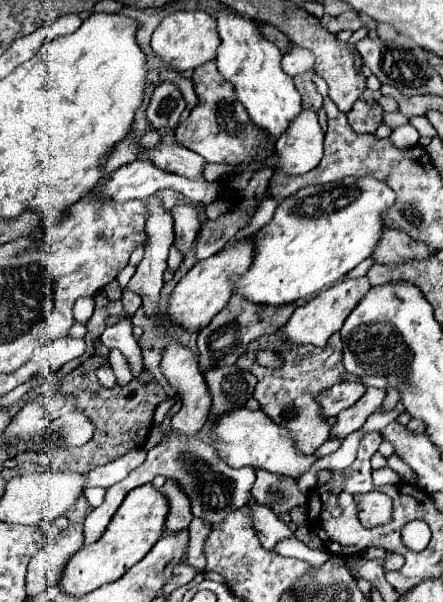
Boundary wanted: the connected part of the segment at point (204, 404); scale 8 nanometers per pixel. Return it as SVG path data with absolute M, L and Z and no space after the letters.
M168 344L164 348L160 370L168 378L170 386L178 390L178 396L182 400L180 412L176 416L172 416L172 430L176 430L178 434L184 434L184 436L194 436L206 424L208 412L210 412L210 392L206 388L206 380L204 380L200 368L198 368L198 356L180 344Z

